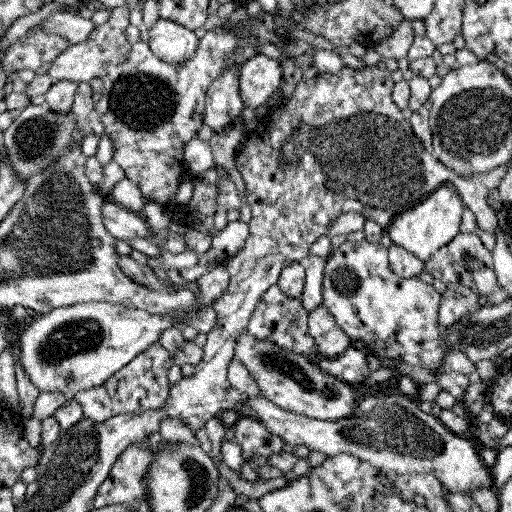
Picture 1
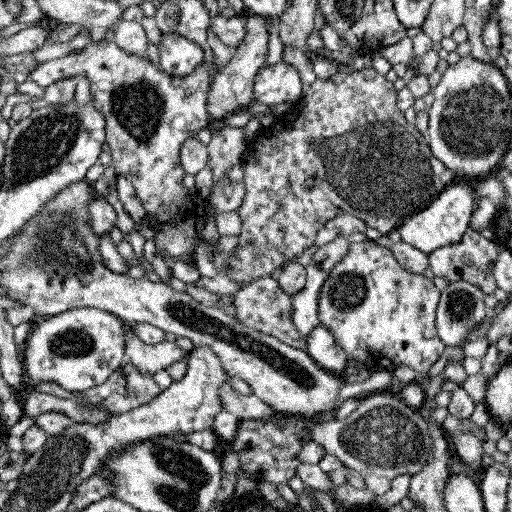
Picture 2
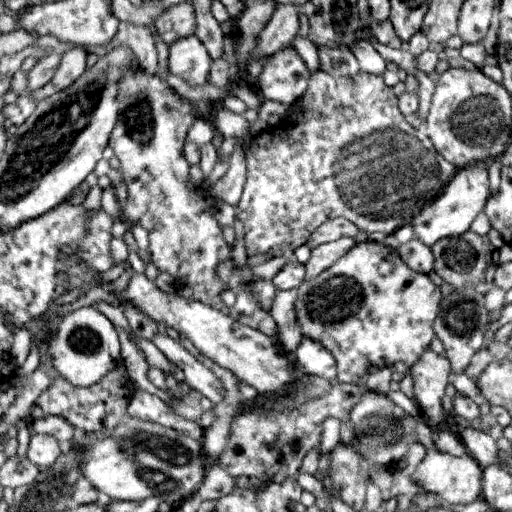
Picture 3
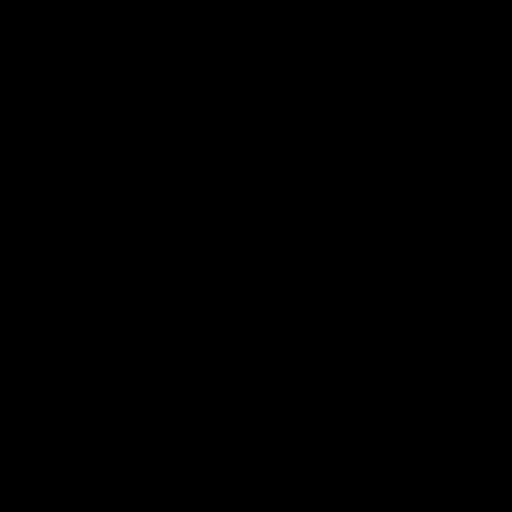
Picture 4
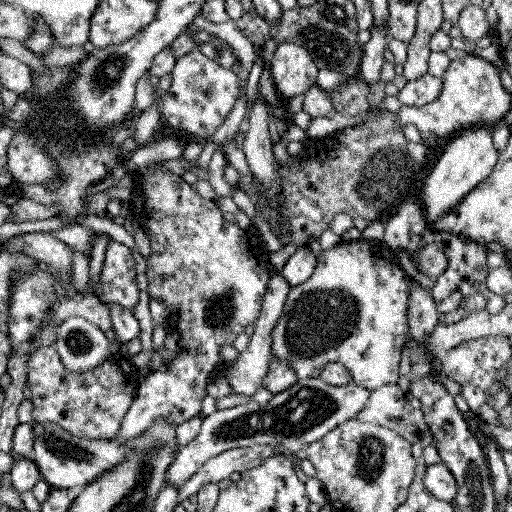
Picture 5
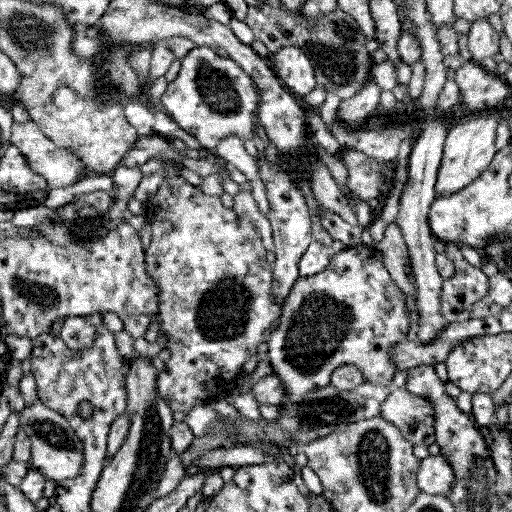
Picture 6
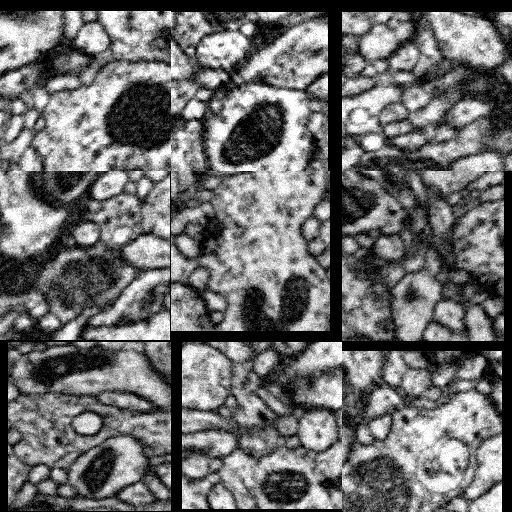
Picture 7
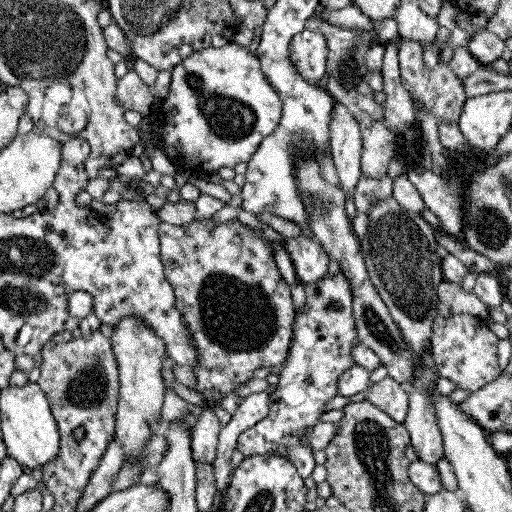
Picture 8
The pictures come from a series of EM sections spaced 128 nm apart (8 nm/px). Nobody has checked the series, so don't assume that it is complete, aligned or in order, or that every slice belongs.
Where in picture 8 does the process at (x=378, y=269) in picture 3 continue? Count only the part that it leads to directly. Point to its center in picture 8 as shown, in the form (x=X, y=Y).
(x=324, y=333)

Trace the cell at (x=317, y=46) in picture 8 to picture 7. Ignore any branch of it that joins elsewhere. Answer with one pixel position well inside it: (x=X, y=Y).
(x=224, y=50)

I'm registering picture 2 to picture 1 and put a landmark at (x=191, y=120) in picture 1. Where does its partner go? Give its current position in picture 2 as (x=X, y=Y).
(x=189, y=117)

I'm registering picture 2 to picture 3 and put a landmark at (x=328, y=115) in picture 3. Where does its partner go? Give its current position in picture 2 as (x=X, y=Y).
(x=330, y=114)

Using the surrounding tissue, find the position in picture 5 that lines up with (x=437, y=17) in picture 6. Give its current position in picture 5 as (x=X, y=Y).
(x=430, y=10)

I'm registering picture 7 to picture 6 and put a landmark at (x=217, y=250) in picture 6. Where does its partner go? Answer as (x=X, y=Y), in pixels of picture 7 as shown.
(x=84, y=133)

